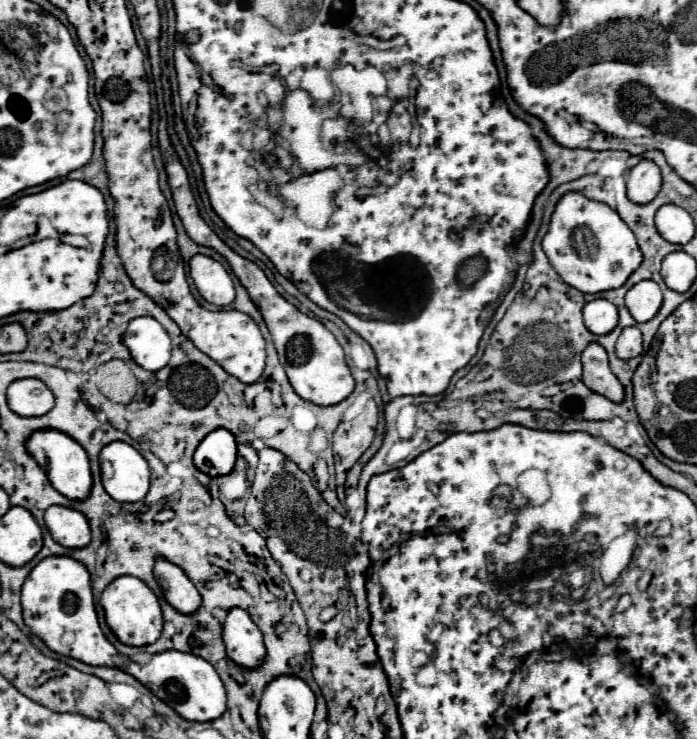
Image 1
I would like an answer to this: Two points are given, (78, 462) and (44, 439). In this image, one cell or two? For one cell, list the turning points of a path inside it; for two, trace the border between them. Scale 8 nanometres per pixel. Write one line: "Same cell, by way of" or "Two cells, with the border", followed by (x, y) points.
Same cell, by way of (62, 457)

